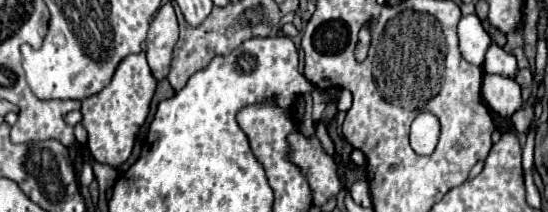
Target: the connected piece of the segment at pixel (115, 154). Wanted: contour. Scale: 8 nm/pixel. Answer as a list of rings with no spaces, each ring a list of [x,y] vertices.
[[[141,51],[139,55],[127,55],[119,63],[111,83],[103,91],[83,99],[83,107],[81,107],[83,127],[89,135],[87,145],[95,161],[111,167],[119,167],[129,159],[139,127],[145,123],[149,115],[149,103],[155,93],[155,85],[157,81],[151,75],[145,51]]]

